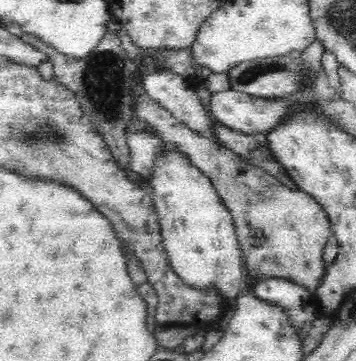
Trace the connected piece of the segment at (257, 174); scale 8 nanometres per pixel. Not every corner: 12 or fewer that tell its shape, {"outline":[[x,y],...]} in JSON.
{"outline":[[150,96],[135,118],[188,155],[232,214],[253,282],[314,292],[321,204],[200,136]]}

